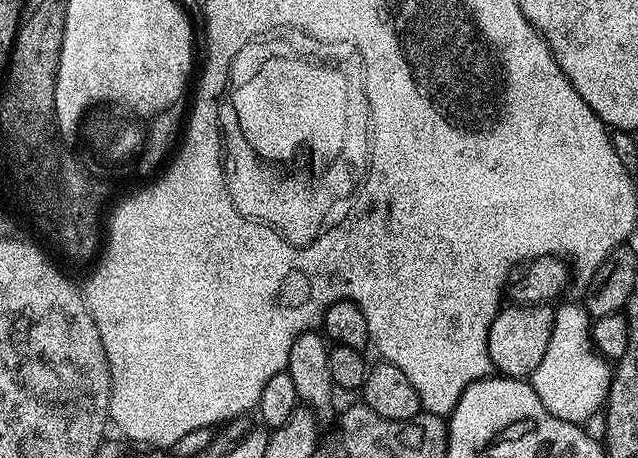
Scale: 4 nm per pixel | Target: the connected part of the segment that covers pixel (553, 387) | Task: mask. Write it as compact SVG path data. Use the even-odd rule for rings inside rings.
M578 302L558 308L555 311L553 333L549 337L549 349L545 349L541 365L537 365L537 369L533 369L529 376L531 387L537 397L541 397L541 405L545 405L553 417L561 417L561 421L586 424L586 419L598 411L600 414L607 402L613 367L595 350L591 341L592 326L593 319Z

